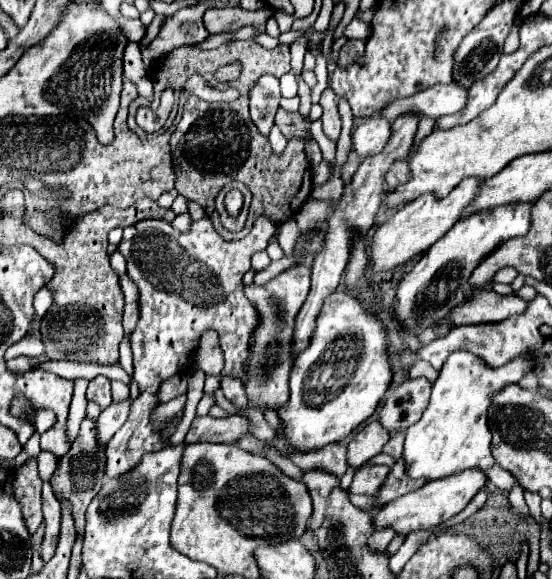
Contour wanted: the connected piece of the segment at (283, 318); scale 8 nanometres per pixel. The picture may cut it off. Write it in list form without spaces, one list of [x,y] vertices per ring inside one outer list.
[[[310,262],[296,264],[286,272],[278,274],[264,286],[246,286],[246,298],[260,312],[260,324],[252,334],[252,358],[246,366],[246,394],[256,408],[280,408],[288,400],[288,376],[292,368],[292,334],[294,318],[304,304],[310,290]]]

